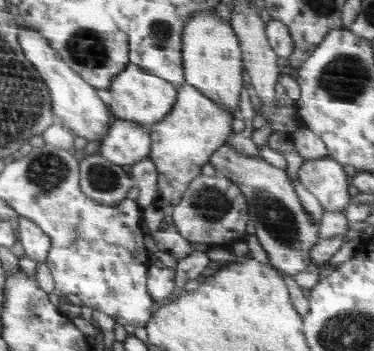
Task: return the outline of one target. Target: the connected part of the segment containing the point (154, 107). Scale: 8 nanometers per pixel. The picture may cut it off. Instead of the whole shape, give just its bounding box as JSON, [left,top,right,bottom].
[109,63,179,127]

